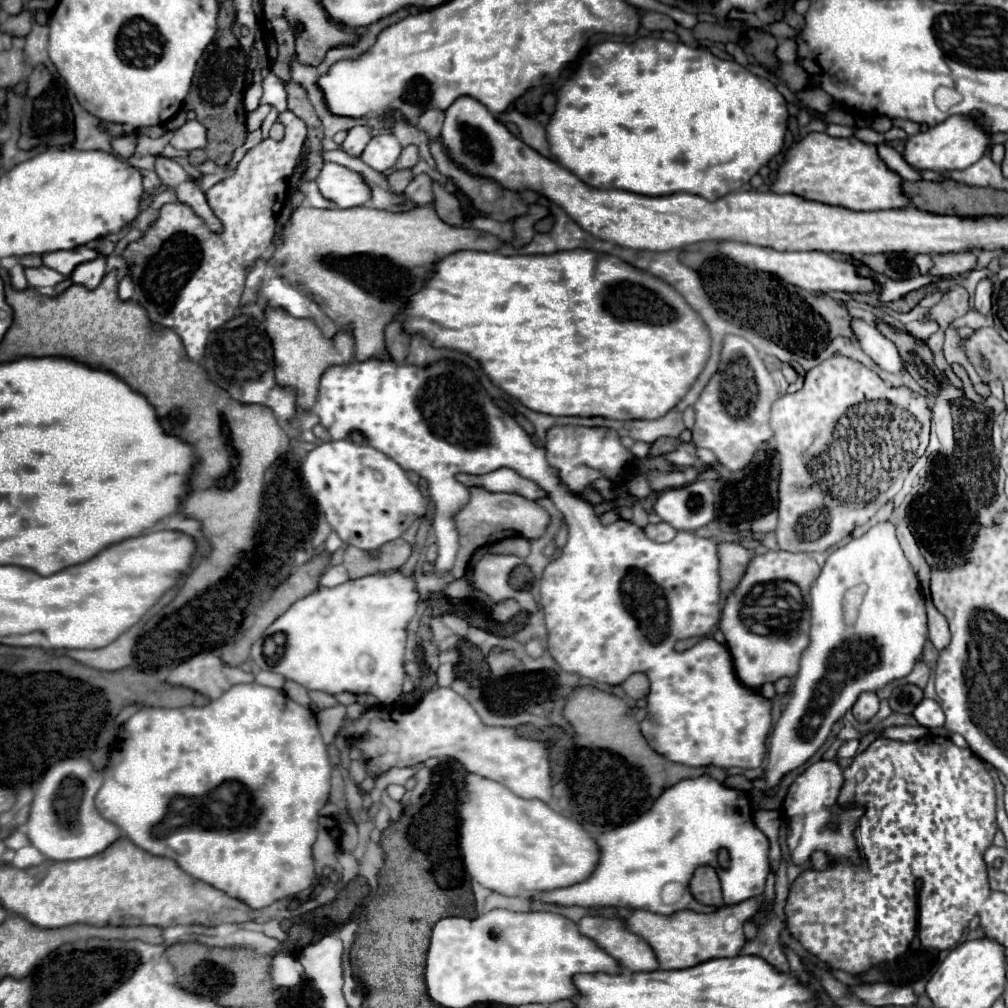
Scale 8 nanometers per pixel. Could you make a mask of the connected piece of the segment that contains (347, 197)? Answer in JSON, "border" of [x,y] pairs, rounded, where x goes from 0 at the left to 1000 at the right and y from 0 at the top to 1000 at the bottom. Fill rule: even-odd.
{"border":[[[323,161],[313,181],[319,194],[333,200],[335,206],[351,206],[367,200],[367,188],[361,177],[343,165]]]}

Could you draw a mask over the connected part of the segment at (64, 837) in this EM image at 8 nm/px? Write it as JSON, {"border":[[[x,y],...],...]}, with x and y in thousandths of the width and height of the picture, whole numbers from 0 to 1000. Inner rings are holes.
{"border":[[[65,752],[46,764],[46,772],[42,772],[40,782],[34,788],[30,812],[26,815],[26,829],[30,835],[50,853],[79,853],[105,843],[117,829],[119,823],[107,815],[93,800],[93,790],[99,784],[103,768],[91,760],[87,752]]]}

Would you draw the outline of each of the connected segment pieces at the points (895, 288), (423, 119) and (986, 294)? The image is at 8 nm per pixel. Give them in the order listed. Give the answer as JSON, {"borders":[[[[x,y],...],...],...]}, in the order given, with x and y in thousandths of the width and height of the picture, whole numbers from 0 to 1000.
{"borders":[[[[956,270],[941,274],[912,273],[895,279],[880,277],[873,293],[873,299],[877,301],[888,299],[904,289],[910,288],[923,281],[927,281],[933,277],[950,276],[957,274],[959,271],[960,270]]],[[[423,109],[415,117],[415,129],[423,131],[427,137],[435,137],[438,121],[440,121],[440,111],[438,109]]],[[[976,276],[972,278],[972,282],[968,284],[968,298],[966,298],[968,310],[972,312],[980,312],[984,306],[984,278]]]]}

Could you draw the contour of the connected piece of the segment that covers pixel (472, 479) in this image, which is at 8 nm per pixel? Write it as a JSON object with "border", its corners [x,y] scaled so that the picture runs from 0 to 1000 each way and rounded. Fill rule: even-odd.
{"border":[[[494,464],[490,468],[472,472],[472,470],[454,470],[453,476],[456,476],[460,482],[480,482],[480,486],[488,486],[488,488],[508,488],[508,490],[516,490],[524,496],[532,496],[542,492],[540,486],[536,486],[530,478],[518,474],[514,468],[506,466],[506,464]]]}

